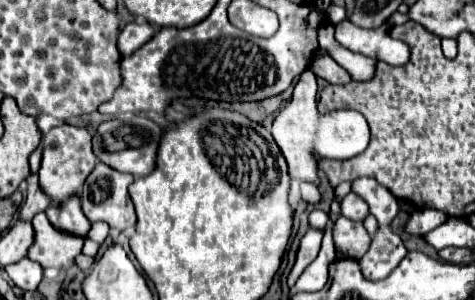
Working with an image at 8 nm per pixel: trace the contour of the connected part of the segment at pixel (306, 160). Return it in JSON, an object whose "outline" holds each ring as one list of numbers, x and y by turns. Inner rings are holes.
{"outline":[[304,72,294,86,292,100,276,114,272,124,272,136,280,146,292,180,318,184,318,162,316,158,352,158,364,152,370,140,370,130,366,118,356,110,334,110,320,114,316,108,316,76,314,72]]}

